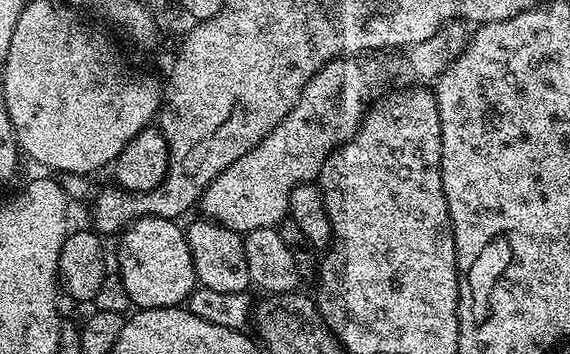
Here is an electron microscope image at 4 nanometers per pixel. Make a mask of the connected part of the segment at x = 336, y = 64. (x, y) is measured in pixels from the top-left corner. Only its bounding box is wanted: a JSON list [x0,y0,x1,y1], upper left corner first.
[201,21,468,235]

